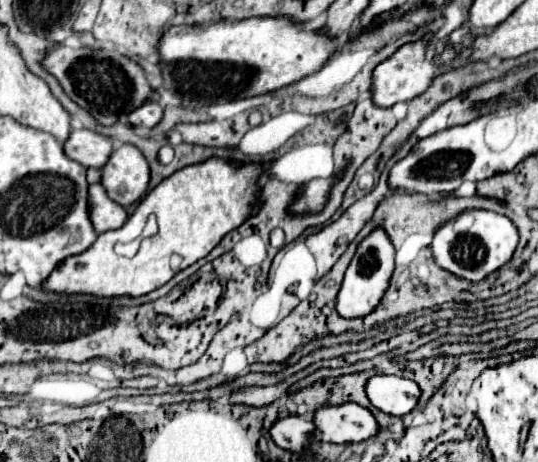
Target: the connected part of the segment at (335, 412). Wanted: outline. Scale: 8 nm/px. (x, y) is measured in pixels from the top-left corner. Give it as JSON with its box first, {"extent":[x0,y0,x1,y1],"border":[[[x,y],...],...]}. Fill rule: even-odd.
{"extent":[311,403,379,443],"border":[[[357,403],[319,407],[313,413],[313,425],[315,425],[315,431],[311,433],[311,439],[327,441],[327,443],[357,443],[357,441],[369,439],[379,429],[375,417],[367,409],[363,409],[361,405],[357,405]]]}

